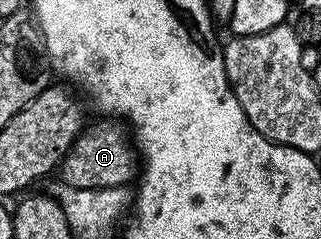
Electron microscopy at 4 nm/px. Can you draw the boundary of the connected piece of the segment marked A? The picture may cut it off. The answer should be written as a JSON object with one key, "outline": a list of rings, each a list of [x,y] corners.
{"outline":[[[101,118],[98,124],[86,123],[59,165],[59,180],[67,186],[83,190],[132,185],[139,172],[139,153],[131,143],[124,123],[113,118]]]}

